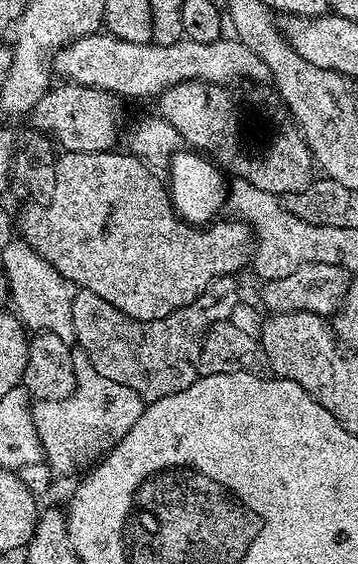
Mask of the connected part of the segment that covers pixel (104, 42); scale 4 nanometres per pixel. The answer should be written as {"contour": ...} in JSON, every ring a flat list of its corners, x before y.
{"contour":[[97,31,88,37,80,37,71,41,63,49,57,49,54,54,54,69,60,73,65,82,74,85,85,85,91,89,101,89,107,93,116,94,117,98,124,97,152,97,174,87,183,81,205,81,215,85,234,85,237,83,264,83,269,80,268,68,250,47,246,47,239,39,221,39,214,43,194,43,190,40,176,41,172,45,157,45,149,43,126,43,122,39,113,37,107,31]]}

